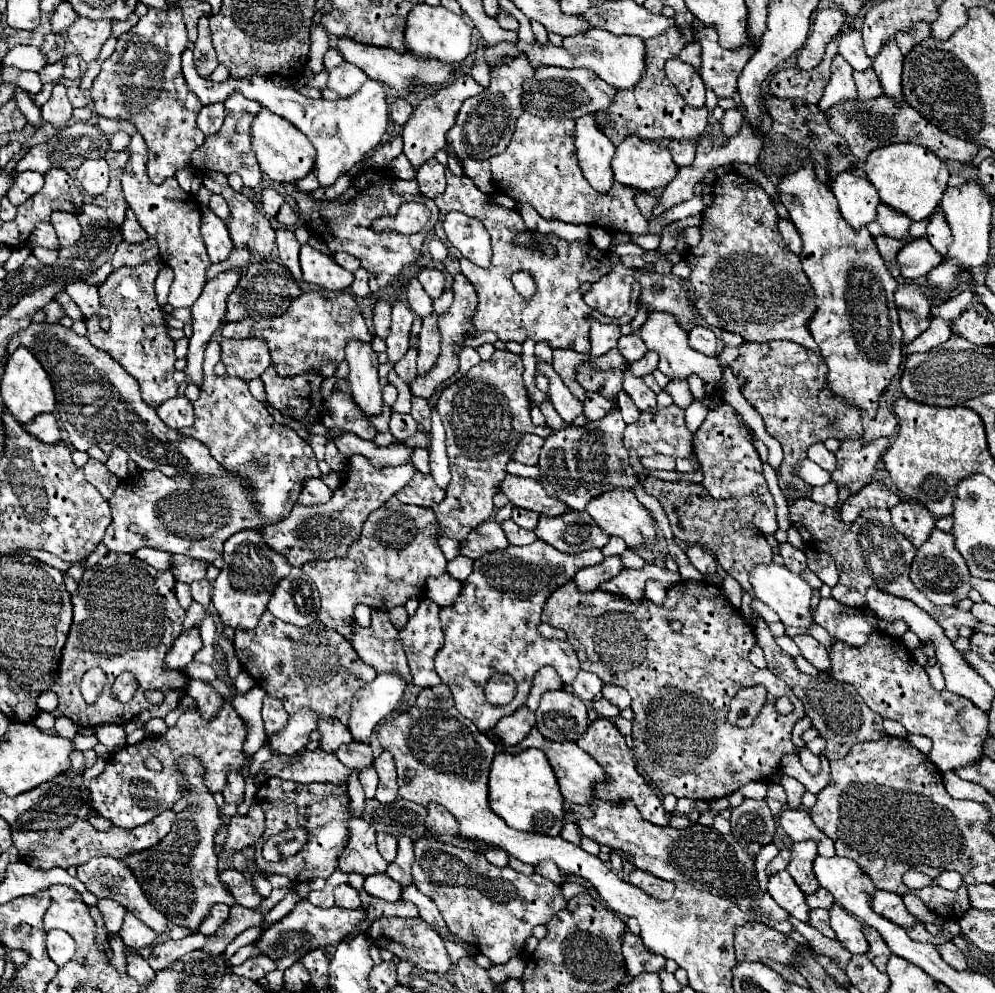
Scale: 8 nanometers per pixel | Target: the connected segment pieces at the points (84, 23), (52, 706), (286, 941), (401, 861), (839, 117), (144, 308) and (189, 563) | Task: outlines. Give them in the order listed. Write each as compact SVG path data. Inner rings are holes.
M77 18L67 30L69 42L77 48L77 54L83 60L95 60L103 42L111 36L111 20L89 20Z
M45 692L37 698L37 704L43 712L55 712L57 710L57 696L53 692Z
M299 900L295 904L293 912L289 912L283 920L271 924L269 930L265 930L263 936L255 944L261 948L261 952L265 956L269 956L277 962L279 970L287 970L293 962L301 960L303 954L307 954L309 950L315 950L319 946L337 946L361 922L365 922L365 910L361 910L361 908L357 908L357 910L345 910L339 906L317 908L309 900Z
M399 838L397 858L389 864L387 874L399 884L411 884L411 864L413 864L413 840Z
M879 96L875 100L869 102L861 102L861 100L849 100L849 102L841 102L837 106L833 106L827 112L829 118L829 126L833 128L833 132L841 134L847 140L849 150L859 158L859 160L867 160L867 154L875 148L881 146L889 146L889 144L897 144L897 142L913 142L913 144L921 144L929 150L933 150L937 156L941 156L941 160L957 160L963 164L971 164L971 160L977 156L979 146L975 142L969 140L961 140L957 136L949 136L943 130L937 130L937 126L933 126L931 122L927 122L917 110L913 110L909 104L903 106L893 106L893 102L885 96Z
M153 258L141 266L123 266L115 270L101 286L99 286L99 296L101 296L101 308L99 312L85 320L87 324L87 338L89 342L111 354L117 362L123 364L123 368L137 378L141 384L141 396L147 404L151 406L161 406L165 400L177 396L177 384L173 380L175 372L175 342L169 338L167 330L167 314L165 308L157 306L157 296L153 290L153 282L157 278L157 272L161 268L161 258ZM107 316L111 320L111 328L103 330L101 328L101 318Z
M173 554L171 570L175 572L175 578L179 582L191 584L195 580L203 580L205 578L207 566L209 566L209 562L197 562L195 558L185 558L181 554Z

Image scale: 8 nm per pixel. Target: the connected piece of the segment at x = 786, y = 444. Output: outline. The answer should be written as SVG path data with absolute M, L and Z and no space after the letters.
M743 342L739 356L731 362L731 370L743 378L743 396L763 416L767 432L783 446L785 458L777 472L781 490L785 494L797 492L799 496L811 496L813 486L805 486L805 482L801 482L801 478L797 478L789 466L797 466L801 460L805 460L807 448L815 442L825 442L827 438L861 438L861 412L857 406L841 402L841 398L827 388L829 370L821 354L805 350L795 342Z

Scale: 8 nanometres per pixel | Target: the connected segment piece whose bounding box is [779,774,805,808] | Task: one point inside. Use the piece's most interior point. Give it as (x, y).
(794, 789)

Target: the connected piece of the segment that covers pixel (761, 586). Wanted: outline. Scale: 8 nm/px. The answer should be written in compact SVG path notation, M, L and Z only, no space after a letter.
M771 562L771 564L765 564L765 566L755 566L755 568L751 570L749 582L751 582L753 590L755 590L755 596L757 596L763 604L767 604L769 608L773 608L773 610L779 614L779 618L781 618L781 622L783 622L785 626L805 626L805 628L809 628L809 634L811 634L813 638L817 638L817 640L825 646L825 650L829 652L829 646L831 646L833 638L831 638L831 634L829 634L825 628L813 626L813 622L811 622L811 618L809 618L809 616L811 616L811 614L809 614L809 600L811 600L813 588L811 588L801 576L793 574L787 566L777 566L777 564Z

